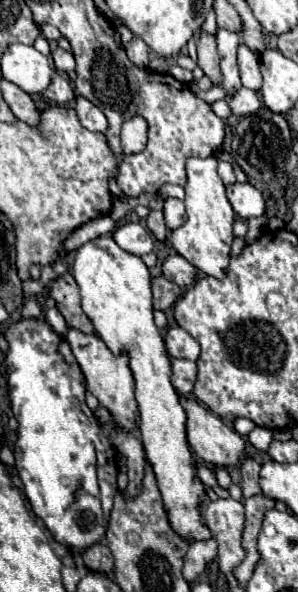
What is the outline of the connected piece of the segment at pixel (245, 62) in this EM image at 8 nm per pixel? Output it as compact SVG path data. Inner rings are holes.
M240 43L240 49L238 49L238 67L240 67L242 85L258 91L260 85L262 85L258 55L252 49L248 49L244 43Z

